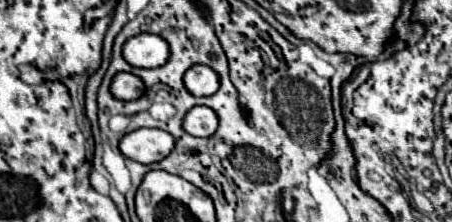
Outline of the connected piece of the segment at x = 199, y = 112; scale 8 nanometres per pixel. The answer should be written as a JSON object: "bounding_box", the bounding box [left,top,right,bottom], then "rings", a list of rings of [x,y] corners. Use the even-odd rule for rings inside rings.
{"bounding_box":[183,107,217,137],"rings":[[[193,107],[183,117],[183,129],[193,137],[211,137],[217,123],[217,115],[209,107]]]}

